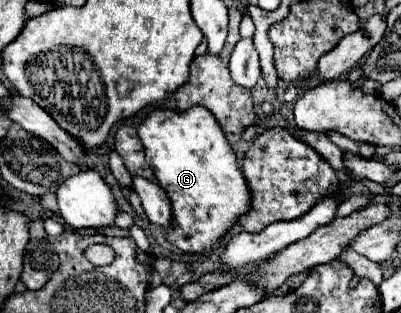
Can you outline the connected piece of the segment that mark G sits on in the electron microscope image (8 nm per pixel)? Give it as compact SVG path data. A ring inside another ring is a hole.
M191 107L185 113L177 111L153 111L141 125L139 125L139 139L145 147L147 165L153 169L159 185L165 189L171 207L173 219L165 233L165 239L187 253L203 253L211 251L229 231L249 211L251 193L247 181L237 165L237 157L225 139L225 133L219 129L215 117L203 107Z

